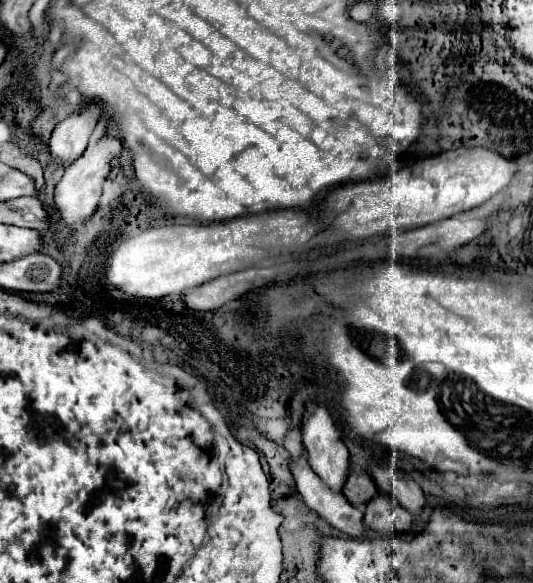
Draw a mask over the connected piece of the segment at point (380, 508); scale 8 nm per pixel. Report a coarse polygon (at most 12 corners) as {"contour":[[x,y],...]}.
{"contour":[[380,492],[364,524],[382,536],[408,534],[412,514]]}

